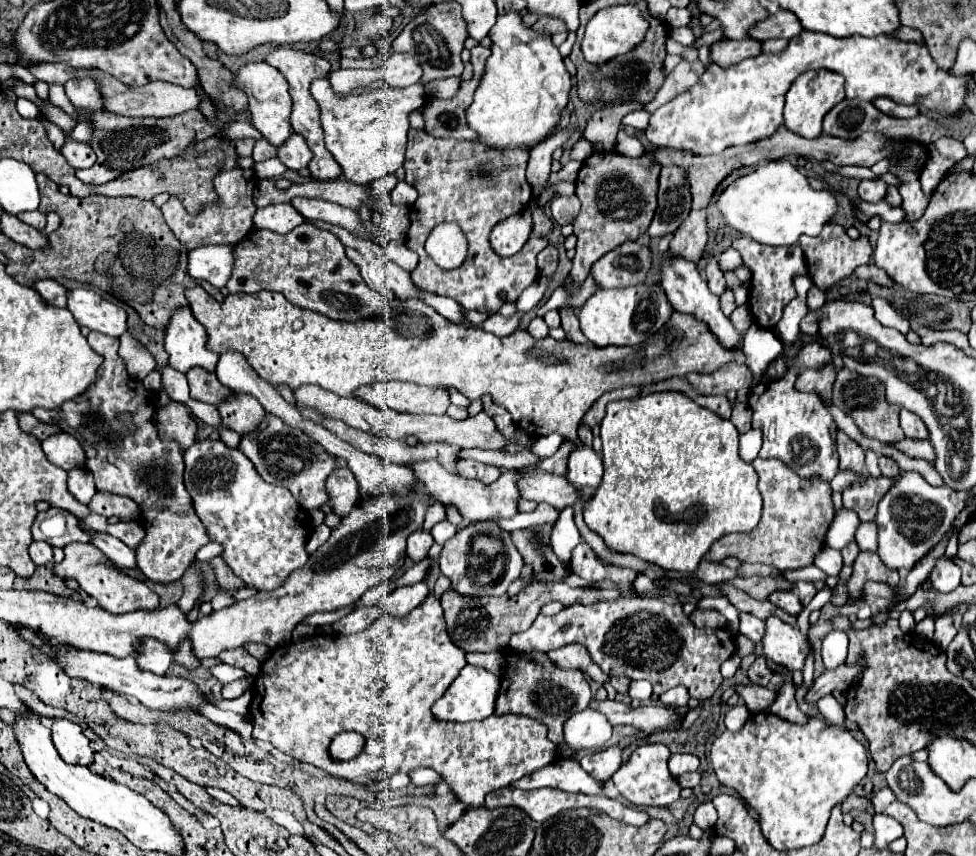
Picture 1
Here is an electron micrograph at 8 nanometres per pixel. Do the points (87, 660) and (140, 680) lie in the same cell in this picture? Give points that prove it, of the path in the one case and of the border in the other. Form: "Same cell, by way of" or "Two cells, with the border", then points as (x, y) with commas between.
Same cell, by way of (114, 675)

